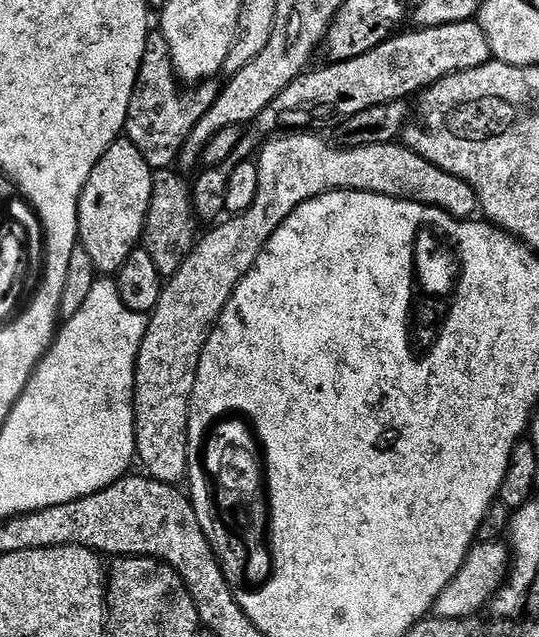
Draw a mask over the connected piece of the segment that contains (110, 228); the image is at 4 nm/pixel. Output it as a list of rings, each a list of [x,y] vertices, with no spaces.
[[[116,140],[91,172],[79,198],[79,241],[99,269],[118,270],[131,256],[145,233],[147,212],[155,182],[153,170],[131,141]]]

